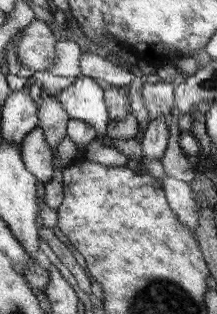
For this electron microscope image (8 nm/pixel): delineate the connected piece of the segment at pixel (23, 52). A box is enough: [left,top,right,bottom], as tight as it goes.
[16,19,55,71]

